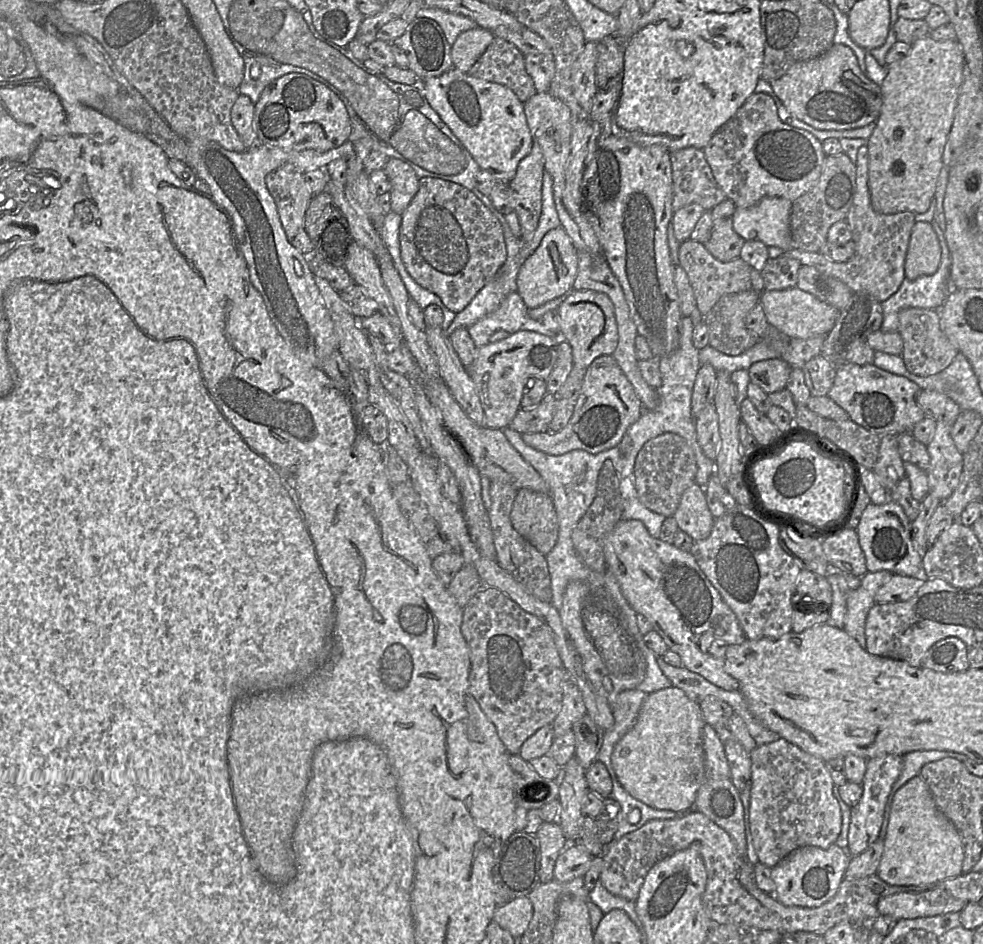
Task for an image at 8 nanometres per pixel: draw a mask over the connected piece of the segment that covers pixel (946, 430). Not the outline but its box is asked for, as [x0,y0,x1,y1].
[926,421,963,501]

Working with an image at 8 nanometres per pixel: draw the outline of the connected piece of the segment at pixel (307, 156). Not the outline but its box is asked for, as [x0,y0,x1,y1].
[186,139,354,367]

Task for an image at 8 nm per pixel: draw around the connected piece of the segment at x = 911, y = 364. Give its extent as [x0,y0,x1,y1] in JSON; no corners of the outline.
[898,308,959,377]

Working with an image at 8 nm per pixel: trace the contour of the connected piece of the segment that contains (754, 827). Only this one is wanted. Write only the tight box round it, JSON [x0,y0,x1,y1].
[746,738,842,868]

